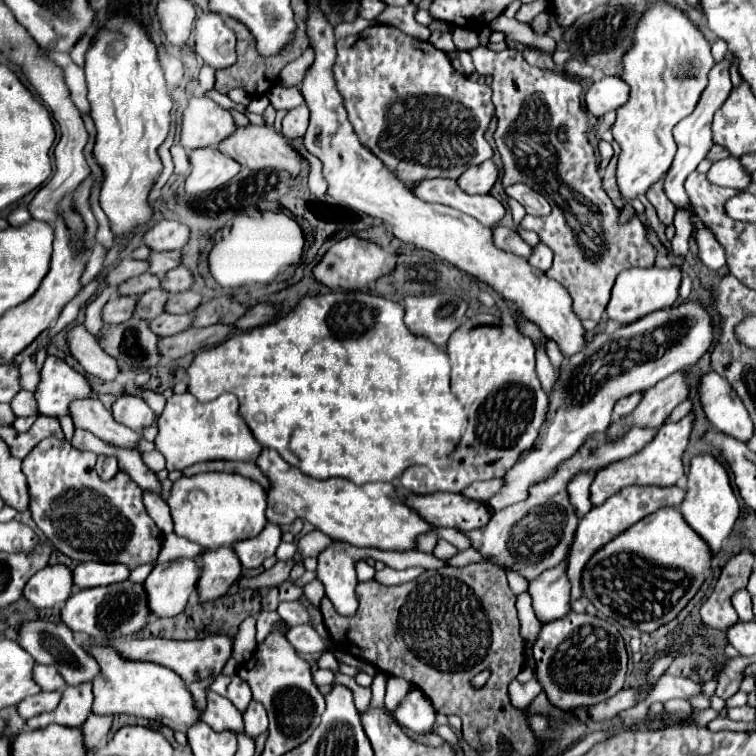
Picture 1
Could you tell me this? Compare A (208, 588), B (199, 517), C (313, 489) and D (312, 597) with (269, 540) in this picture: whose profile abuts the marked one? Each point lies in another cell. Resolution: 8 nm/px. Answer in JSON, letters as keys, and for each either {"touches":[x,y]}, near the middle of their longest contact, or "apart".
{"A":{"touches":[237,557]},"B":{"touches":[251,537]},"C":{"touches":[273,523]},"D":"apart"}

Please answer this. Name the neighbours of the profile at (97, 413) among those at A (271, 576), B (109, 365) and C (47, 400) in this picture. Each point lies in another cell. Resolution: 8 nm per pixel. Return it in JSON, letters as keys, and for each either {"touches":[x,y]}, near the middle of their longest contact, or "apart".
{"A":"apart","B":"apart","C":{"touches":[77,398]}}

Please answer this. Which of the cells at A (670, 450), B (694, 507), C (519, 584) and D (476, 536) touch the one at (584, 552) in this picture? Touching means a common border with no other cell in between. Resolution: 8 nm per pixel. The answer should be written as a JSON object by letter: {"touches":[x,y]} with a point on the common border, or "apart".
{"A":{"touches":[640,485]},"B":{"touches":[683,497]},"C":"apart","D":{"touches":[574,537]}}

